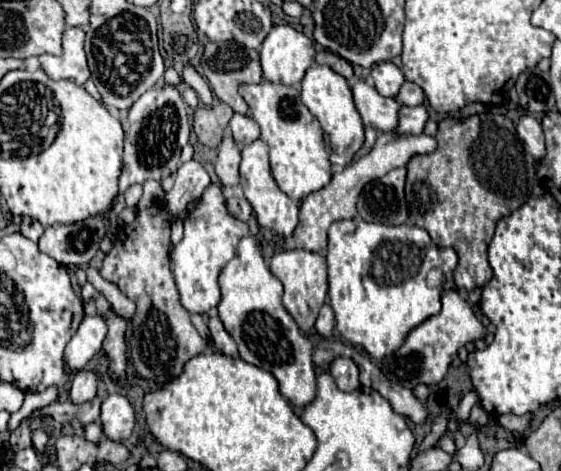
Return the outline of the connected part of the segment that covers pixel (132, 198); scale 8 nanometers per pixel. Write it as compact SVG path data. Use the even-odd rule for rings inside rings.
M132 184L126 192L124 192L124 198L126 198L126 206L136 206L142 198L142 184Z

